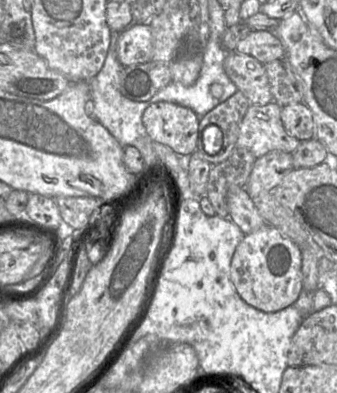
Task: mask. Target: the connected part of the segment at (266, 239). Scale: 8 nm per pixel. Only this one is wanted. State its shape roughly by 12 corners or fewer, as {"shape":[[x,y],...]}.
{"shape":[[264,224],[236,247],[230,276],[263,312],[304,290],[301,248]]}

